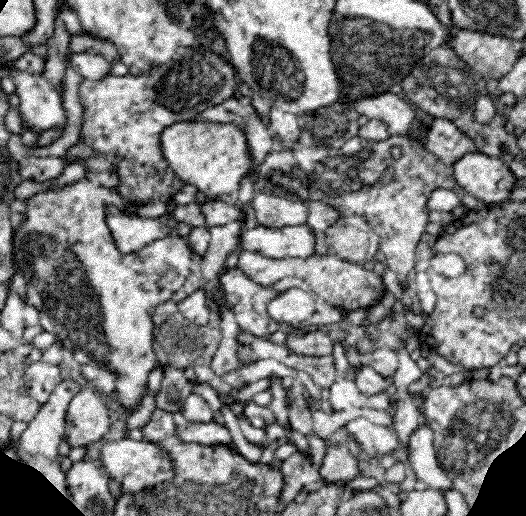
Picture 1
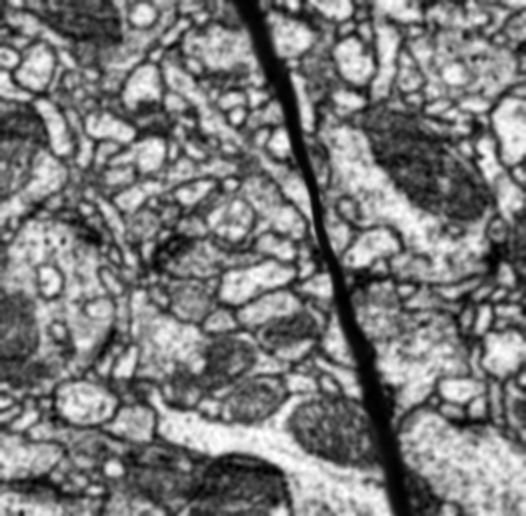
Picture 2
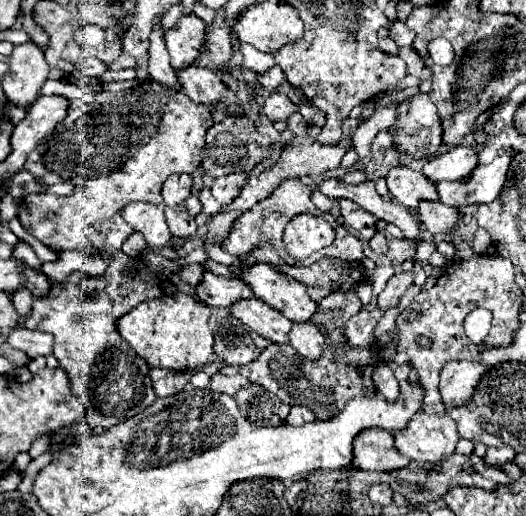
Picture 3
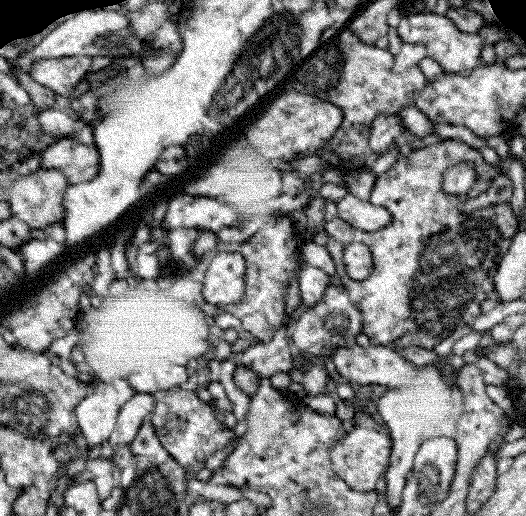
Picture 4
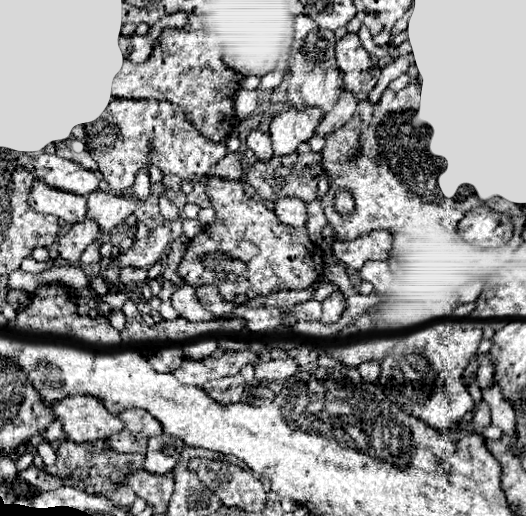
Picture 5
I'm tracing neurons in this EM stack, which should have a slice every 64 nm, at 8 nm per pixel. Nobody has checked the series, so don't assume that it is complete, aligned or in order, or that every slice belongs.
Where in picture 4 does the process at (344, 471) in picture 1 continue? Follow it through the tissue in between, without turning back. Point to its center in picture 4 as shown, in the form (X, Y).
(187, 428)

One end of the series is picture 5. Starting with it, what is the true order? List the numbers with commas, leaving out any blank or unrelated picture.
5, 4, 3, 2, 1

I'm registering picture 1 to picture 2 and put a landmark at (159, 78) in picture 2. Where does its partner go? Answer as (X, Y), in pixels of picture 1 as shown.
(319, 462)

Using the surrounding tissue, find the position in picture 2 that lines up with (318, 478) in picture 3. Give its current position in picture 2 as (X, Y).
(182, 460)

